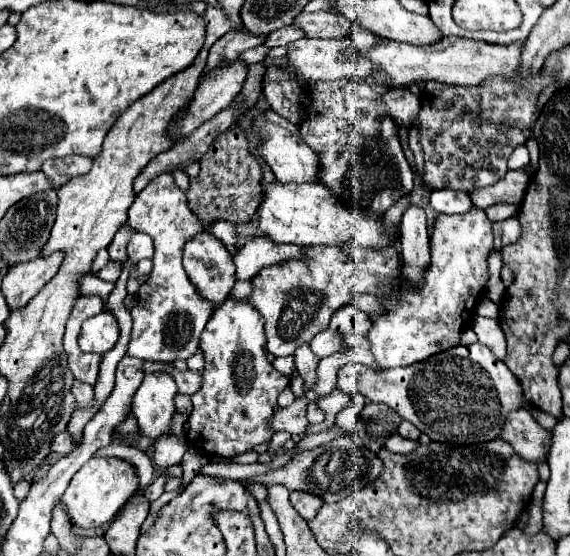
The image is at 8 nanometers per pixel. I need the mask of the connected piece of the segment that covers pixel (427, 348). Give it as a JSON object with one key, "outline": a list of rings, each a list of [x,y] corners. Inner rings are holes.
{"outline":[[[473,206],[469,210],[469,214],[453,214],[453,216],[441,214],[435,220],[435,228],[433,228],[433,236],[431,236],[431,266],[427,270],[423,290],[413,292],[399,284],[397,288],[393,288],[393,294],[389,298],[381,298],[381,302],[387,308],[387,314],[371,318],[373,330],[369,332],[367,338],[371,342],[371,352],[381,368],[409,366],[409,364],[421,362],[433,354],[445,352],[445,350],[461,344],[461,332],[467,328],[469,318],[475,308],[473,302],[485,290],[485,284],[489,278],[487,256],[491,250],[493,250],[493,230],[491,230],[491,222],[489,222],[485,210],[479,210]]]}

